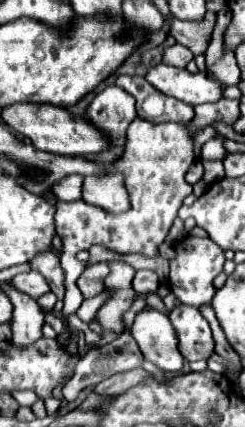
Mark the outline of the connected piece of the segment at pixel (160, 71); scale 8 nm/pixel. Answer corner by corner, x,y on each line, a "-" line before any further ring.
157,64
145,76
159,92
183,100
191,106
205,102
219,102
223,98
223,86
205,72
187,72
185,68

